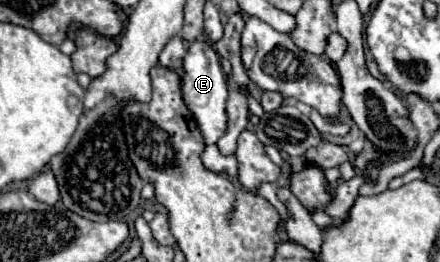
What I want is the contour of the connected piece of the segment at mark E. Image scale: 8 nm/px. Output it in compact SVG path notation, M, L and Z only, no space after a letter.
M195 41L189 45L187 55L183 59L183 99L189 111L193 113L201 135L205 137L207 145L217 143L225 131L227 131L227 113L225 113L225 101L227 101L227 77L223 73L223 67L219 63L219 55L213 51L213 47L205 41Z

